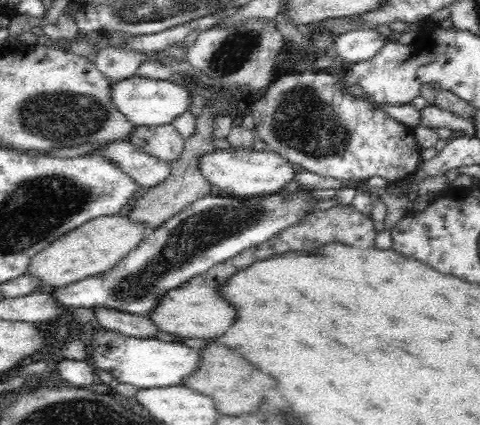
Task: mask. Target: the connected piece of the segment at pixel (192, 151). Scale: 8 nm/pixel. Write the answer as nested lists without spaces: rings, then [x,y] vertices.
[[[200,112],[198,118],[196,118],[196,132],[194,132],[194,136],[185,140],[185,147],[180,158],[169,163],[170,172],[168,176],[161,183],[142,191],[133,202],[133,205],[130,206],[130,210],[124,214],[125,217],[129,218],[132,222],[145,223],[147,232],[154,231],[156,228],[162,226],[167,219],[184,210],[184,208],[192,204],[195,200],[210,195],[211,186],[198,172],[197,158],[201,154],[216,149],[210,144],[210,138],[212,137],[214,137],[213,130],[210,124],[208,124],[208,116]]]

